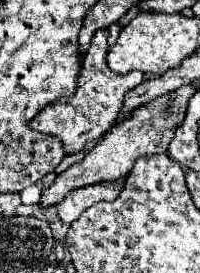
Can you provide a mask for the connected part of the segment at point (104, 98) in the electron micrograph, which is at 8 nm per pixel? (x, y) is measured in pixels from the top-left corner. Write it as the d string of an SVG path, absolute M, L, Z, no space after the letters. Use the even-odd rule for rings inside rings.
M98 30L94 34L92 44L82 58L82 72L80 72L80 80L78 80L78 90L74 92L74 95L48 104L30 122L32 128L60 138L64 142L66 154L80 152L88 140L96 140L104 132L108 132L122 108L124 94L132 88L136 88L144 80L144 74L140 70L132 70L126 76L122 76L108 68L106 38L108 38L108 30Z

